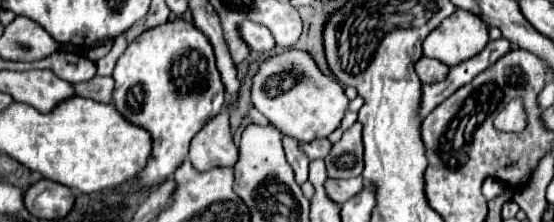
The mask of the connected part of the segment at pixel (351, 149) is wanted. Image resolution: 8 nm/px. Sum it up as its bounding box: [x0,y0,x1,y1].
[325,123,363,179]

